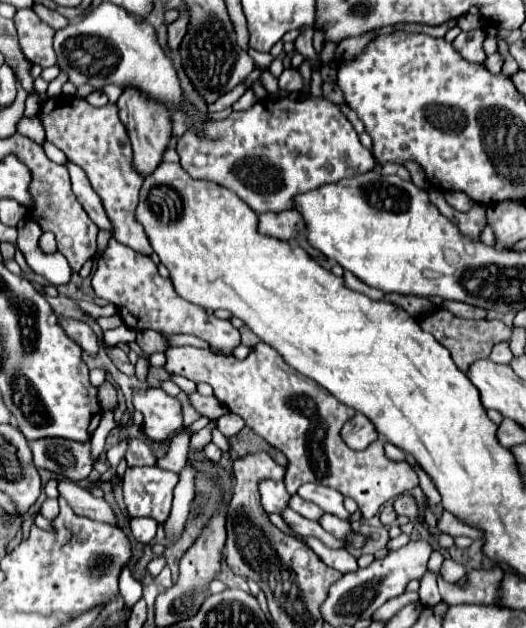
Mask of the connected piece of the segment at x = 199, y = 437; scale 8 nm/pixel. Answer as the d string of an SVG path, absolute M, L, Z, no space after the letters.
M211 420L203 430L199 430L199 432L191 438L191 446L193 446L193 448L203 450L203 446L205 446L207 442L211 442L211 432L213 432L213 428L215 428L215 422L217 422L217 420Z

